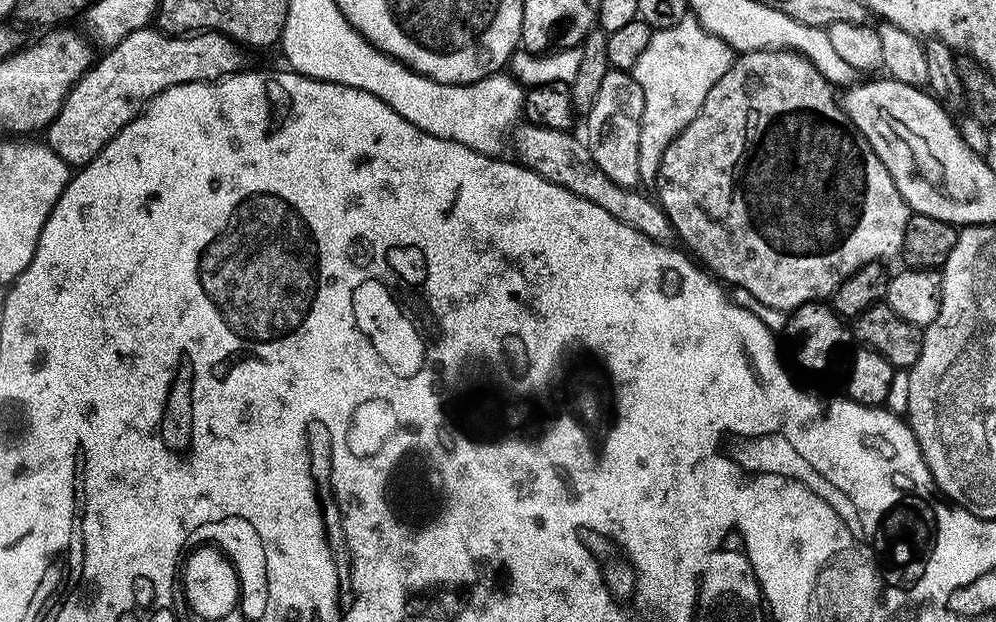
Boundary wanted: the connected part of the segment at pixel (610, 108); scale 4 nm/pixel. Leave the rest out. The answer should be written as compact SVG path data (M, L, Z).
M608 70L608 73L601 75L598 96L594 99L593 109L586 117L586 143L602 174L606 174L610 182L623 188L635 189L640 184L638 134L642 134L643 109L642 86L638 86L631 71Z

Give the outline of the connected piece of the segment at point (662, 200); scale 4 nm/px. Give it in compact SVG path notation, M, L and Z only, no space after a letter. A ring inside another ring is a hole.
M769 50L737 55L730 70L726 70L726 74L722 74L722 78L718 78L718 82L710 90L710 94L706 94L702 110L698 110L694 119L676 135L674 142L666 146L666 154L662 154L662 166L658 166L654 196L670 218L675 235L684 239L683 247L713 277L719 278L725 285L733 284L734 287L749 292L758 303L765 304L768 308L777 308L781 314L793 312L803 304L831 297L837 286L850 274L854 274L857 268L877 262L889 262L895 256L897 259L904 247L909 206L900 195L898 186L894 186L894 178L890 178L886 166L882 166L882 158L874 154L870 142L862 138L839 140L840 132L851 133L853 126L844 113L836 92L834 85L798 52Z

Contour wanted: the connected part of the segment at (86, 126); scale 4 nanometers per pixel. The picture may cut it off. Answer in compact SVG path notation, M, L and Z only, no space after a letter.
M149 26L134 30L134 34L126 34L122 42L111 45L105 52L108 53L101 60L99 57L86 75L81 76L80 81L73 86L70 94L62 102L62 110L46 129L48 147L70 166L89 164L133 118L140 115L144 105L158 94L174 86L193 84L199 80L211 82L231 76L232 73L241 71L245 67L243 56L245 53L241 45L231 40L229 36L223 36L221 32L169 34Z

